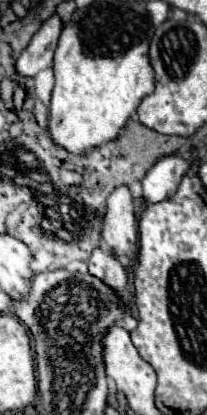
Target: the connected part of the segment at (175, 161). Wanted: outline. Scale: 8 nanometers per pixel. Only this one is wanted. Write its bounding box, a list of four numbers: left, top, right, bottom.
[142,154,190,204]

